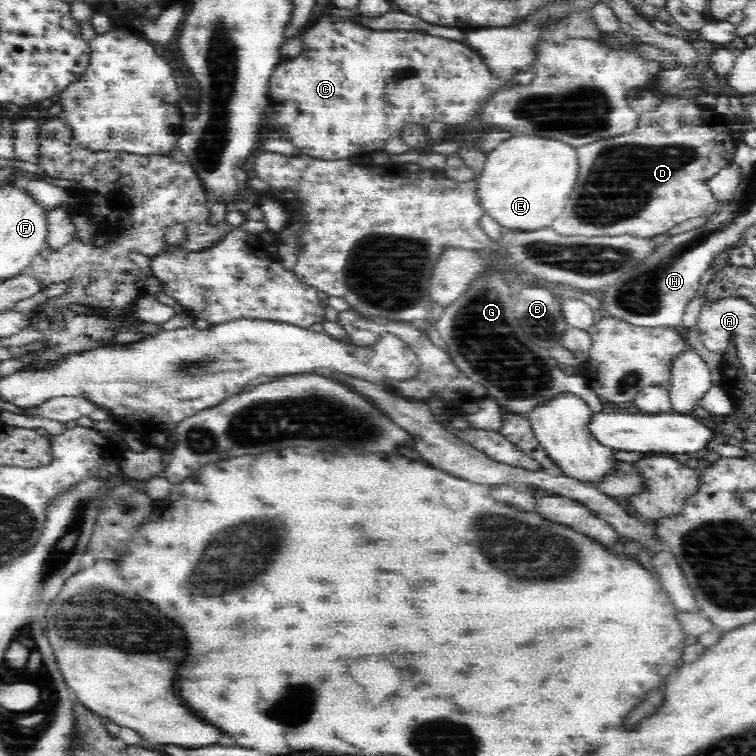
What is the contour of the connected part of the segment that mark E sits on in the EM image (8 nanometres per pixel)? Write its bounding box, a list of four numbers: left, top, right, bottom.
[475,134,578,233]

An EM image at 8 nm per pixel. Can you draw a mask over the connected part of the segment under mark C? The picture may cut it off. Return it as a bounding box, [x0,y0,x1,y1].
[269,16,496,161]

